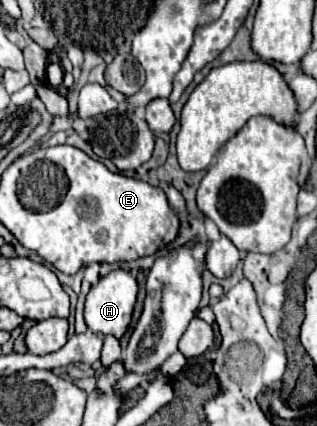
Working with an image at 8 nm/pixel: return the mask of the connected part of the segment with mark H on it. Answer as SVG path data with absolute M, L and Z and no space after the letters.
M112 270L110 274L102 276L100 282L96 286L92 286L92 290L86 296L86 308L84 308L86 326L96 334L104 334L104 336L110 334L110 336L122 338L124 332L128 330L128 324L130 324L130 318L132 318L136 294L138 294L136 278L130 272Z

